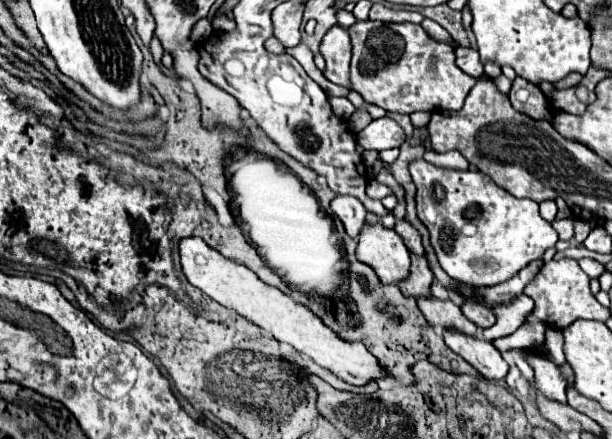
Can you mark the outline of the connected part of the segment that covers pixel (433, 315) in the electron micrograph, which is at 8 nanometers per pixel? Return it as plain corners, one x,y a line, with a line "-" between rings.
428,295
428,297
418,297
416,301
418,301
418,307
420,307
422,315
426,317
426,321
430,321
430,325
440,325
444,329
454,327
466,335
474,335
478,329
470,319
466,319
462,315
460,307
450,299
442,301
442,299

